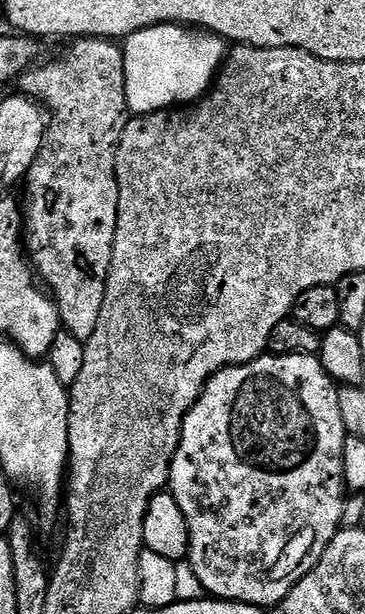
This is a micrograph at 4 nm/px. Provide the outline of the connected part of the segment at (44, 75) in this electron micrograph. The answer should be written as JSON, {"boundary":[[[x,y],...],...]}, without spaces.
{"boundary":[[[78,38],[71,43],[72,46],[61,58],[53,62],[41,61],[24,71],[18,79],[19,93],[35,98],[53,114],[47,119],[48,131],[44,134],[44,143],[34,160],[34,164],[28,169],[26,185],[28,185],[28,206],[23,207],[24,215],[24,245],[28,255],[28,261],[32,263],[39,281],[46,287],[47,293],[54,299],[63,329],[69,334],[78,336],[78,340],[87,342],[90,336],[94,336],[94,328],[98,328],[98,316],[102,316],[102,300],[106,296],[106,282],[108,273],[112,267],[112,249],[116,239],[116,225],[118,224],[118,180],[116,179],[116,150],[120,147],[120,137],[129,120],[128,101],[126,100],[126,72],[124,71],[124,51],[115,41],[106,38]]]}

